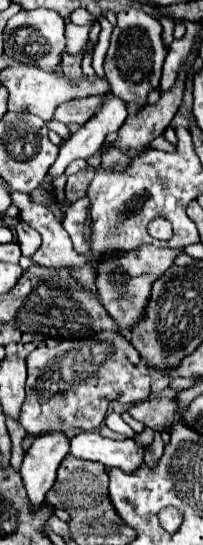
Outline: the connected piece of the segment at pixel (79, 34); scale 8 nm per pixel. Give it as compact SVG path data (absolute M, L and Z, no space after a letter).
M69 23L67 27L65 27L65 37L67 37L67 53L69 55L77 55L77 53L81 53L83 51L83 47L87 45L87 35L89 35L89 27L91 27L91 23L87 23L87 25L73 25L73 23Z

